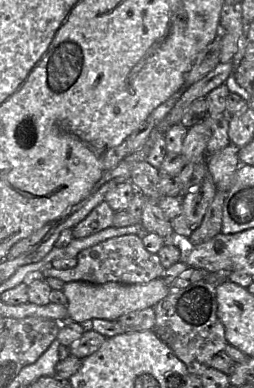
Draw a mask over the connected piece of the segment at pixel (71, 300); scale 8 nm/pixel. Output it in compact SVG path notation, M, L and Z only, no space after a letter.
M160 278L142 284L122 284L109 282L92 284L86 282L67 282L62 292L68 299L68 319L82 325L87 325L93 319L117 320L120 316L155 305L162 300L171 288Z

